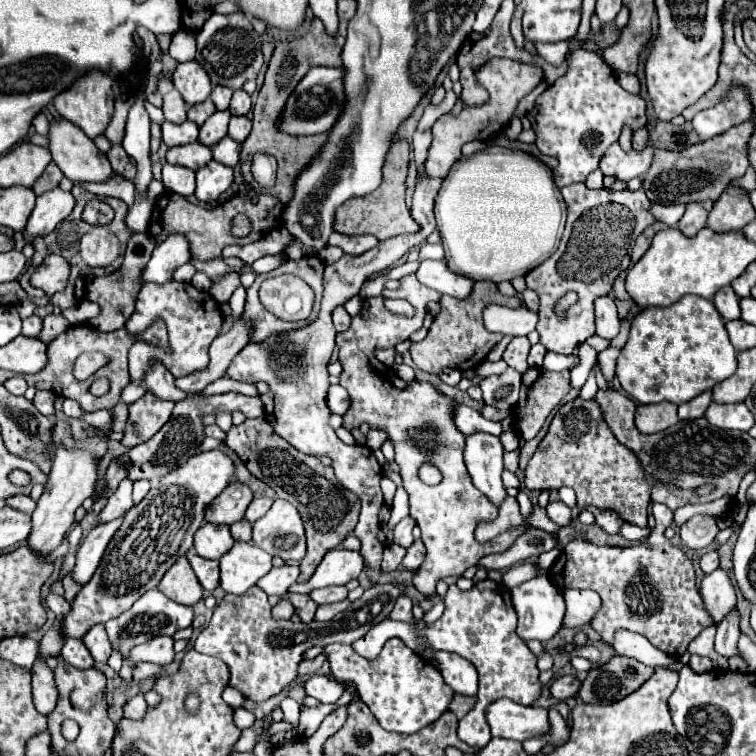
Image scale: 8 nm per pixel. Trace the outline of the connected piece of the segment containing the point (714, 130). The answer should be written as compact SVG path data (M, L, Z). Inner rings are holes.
M734 88L726 94L726 98L722 98L722 102L714 108L702 110L692 118L692 126L696 130L696 134L700 136L700 140L710 140L726 130L730 130L732 126L738 126L746 120L750 120L750 112L752 104L746 98L746 92L740 88Z

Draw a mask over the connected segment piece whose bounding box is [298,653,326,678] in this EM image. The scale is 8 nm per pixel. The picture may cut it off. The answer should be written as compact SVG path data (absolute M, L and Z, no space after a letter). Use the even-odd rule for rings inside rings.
M322 653L316 656L314 660L304 660L304 662L300 662L300 664L298 664L298 678L316 674L316 672L322 668L322 662L324 662L324 660L326 660L326 657Z

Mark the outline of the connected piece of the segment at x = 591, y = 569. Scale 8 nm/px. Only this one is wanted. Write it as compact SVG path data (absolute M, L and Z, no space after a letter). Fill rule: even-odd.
M652 502L652 516L656 518L656 526L646 544L626 548L594 546L582 538L576 538L550 566L548 578L560 590L590 588L600 594L602 610L594 616L592 628L608 644L612 642L614 628L626 628L646 636L658 650L672 656L682 656L688 644L706 626L712 626L714 620L706 614L706 606L702 606L692 562L664 536L664 530L674 518L672 510L660 502Z

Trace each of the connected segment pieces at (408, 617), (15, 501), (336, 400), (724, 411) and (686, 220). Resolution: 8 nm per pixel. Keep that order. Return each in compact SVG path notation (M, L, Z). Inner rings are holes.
M402 594L402 596L396 600L396 606L394 606L394 610L390 612L390 618L392 618L392 620L402 620L402 622L414 622L414 616L412 616L412 600Z
M12 496L6 500L6 504L14 510L22 510L24 514L32 514L34 506L36 506L36 502L30 496Z
M330 386L330 390L328 390L328 406L330 406L332 412L336 412L340 416L348 410L350 398L348 398L348 394L346 394L346 390L342 386Z
M712 402L706 410L706 418L712 426L722 430L742 430L748 432L754 426L754 416L746 404L716 404Z
M690 204L690 206L686 206L686 212L678 222L678 230L684 236L690 238L690 236L694 236L698 230L702 230L706 226L706 218L708 218L708 212L700 204Z

